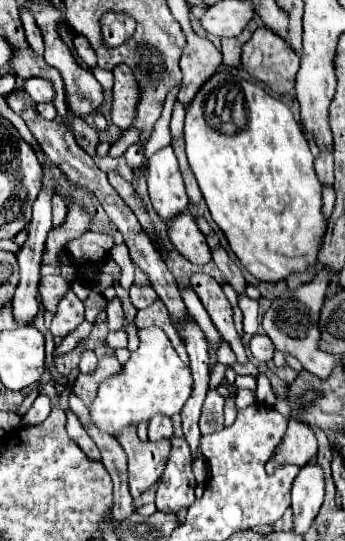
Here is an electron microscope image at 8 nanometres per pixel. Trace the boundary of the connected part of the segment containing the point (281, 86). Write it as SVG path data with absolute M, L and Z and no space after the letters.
M259 27L243 45L241 61L253 77L267 83L279 95L295 87L299 55L267 27Z

